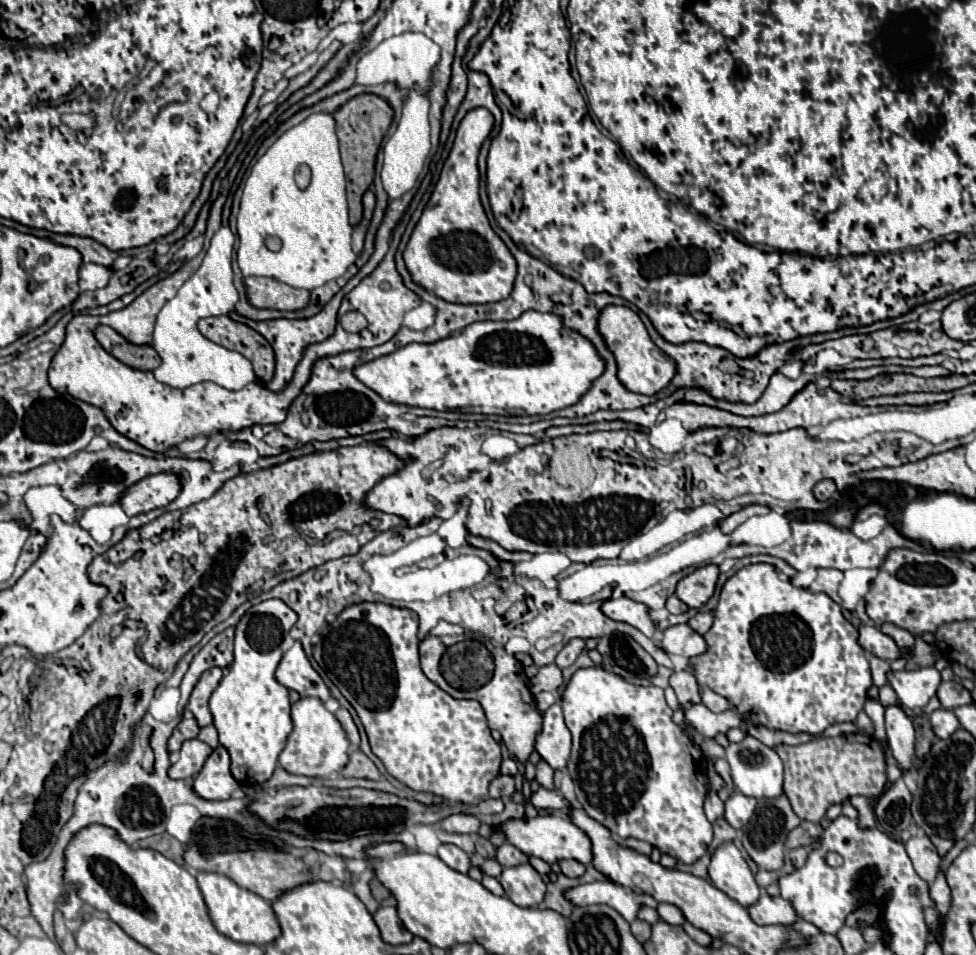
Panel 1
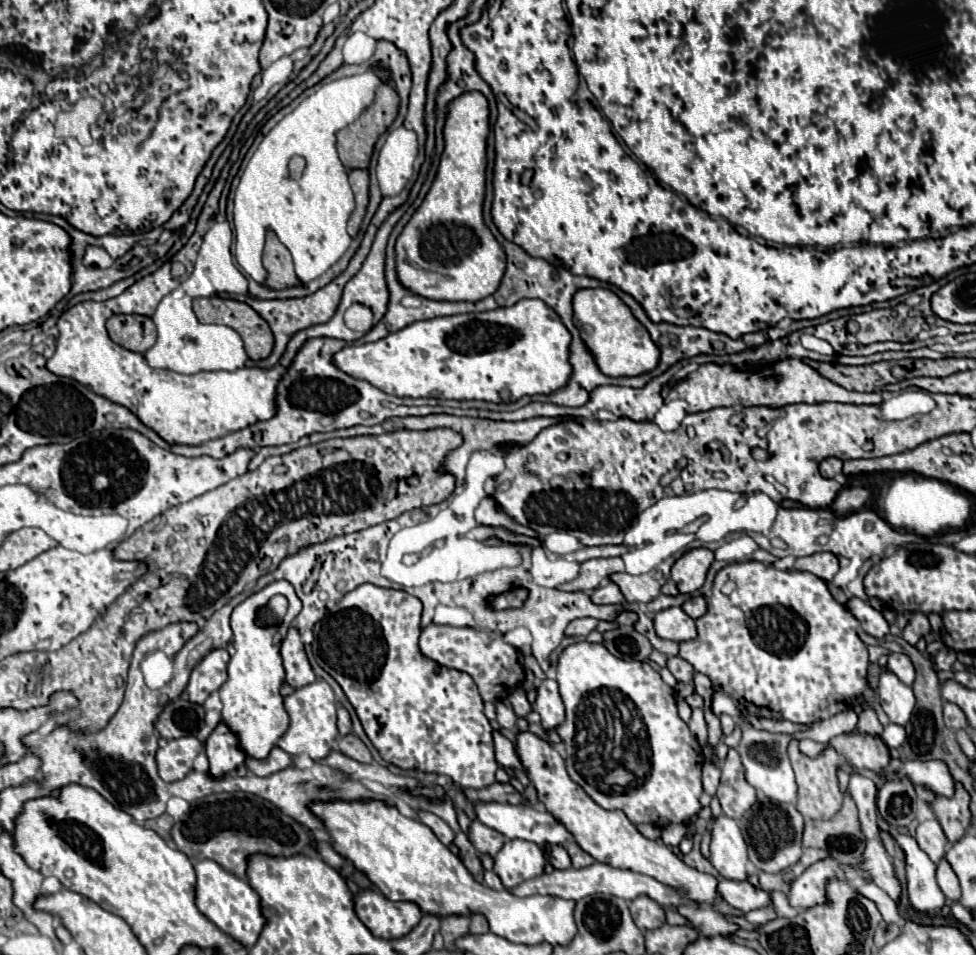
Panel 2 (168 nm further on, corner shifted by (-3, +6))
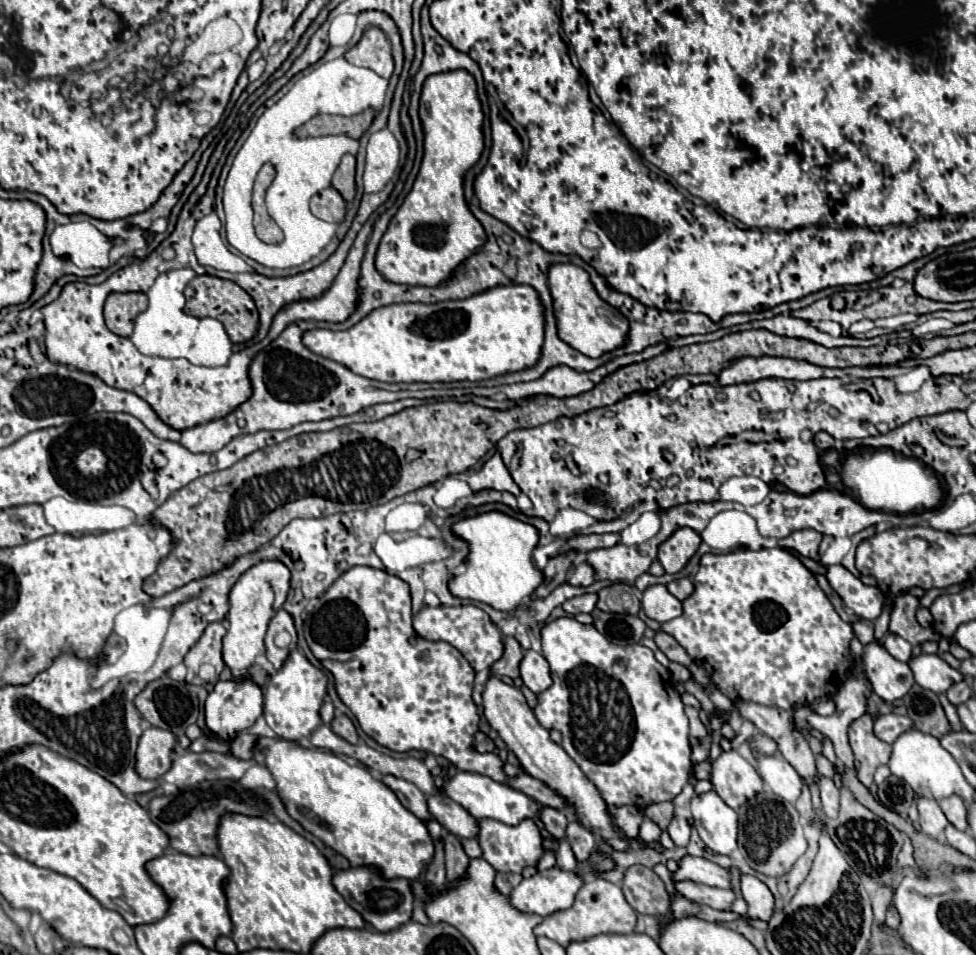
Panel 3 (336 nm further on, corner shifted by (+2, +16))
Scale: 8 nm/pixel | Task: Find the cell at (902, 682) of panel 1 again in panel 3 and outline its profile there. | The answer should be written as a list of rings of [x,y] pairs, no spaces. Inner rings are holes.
[[[887,634],[887,636],[883,638],[883,646],[885,646],[885,650],[887,650],[893,658],[897,658],[897,660],[901,660],[901,662],[907,662],[907,660],[911,658],[911,652],[913,652],[913,646],[911,646],[907,640],[903,640],[903,638],[895,636],[895,634]]]

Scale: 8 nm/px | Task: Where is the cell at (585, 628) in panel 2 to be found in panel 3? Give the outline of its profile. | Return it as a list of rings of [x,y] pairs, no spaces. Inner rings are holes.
[[[583,594],[583,596],[575,596],[571,600],[567,600],[563,604],[563,610],[569,614],[569,616],[575,616],[579,612],[587,612],[591,614],[593,608],[595,608],[595,602],[597,602],[597,594]]]

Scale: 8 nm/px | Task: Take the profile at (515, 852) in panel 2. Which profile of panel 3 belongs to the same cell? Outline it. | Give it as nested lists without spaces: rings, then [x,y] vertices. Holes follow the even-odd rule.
[[[479,820],[479,846],[483,850],[483,858],[497,872],[523,872],[527,866],[535,866],[543,856],[543,838],[533,820],[525,820],[519,826],[507,826],[497,820]]]

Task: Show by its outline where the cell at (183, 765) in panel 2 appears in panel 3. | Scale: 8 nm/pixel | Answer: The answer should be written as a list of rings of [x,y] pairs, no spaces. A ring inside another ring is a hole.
[[[149,728],[143,732],[137,748],[137,772],[143,778],[159,778],[169,772],[173,760],[173,750],[177,746],[177,736],[161,728]]]

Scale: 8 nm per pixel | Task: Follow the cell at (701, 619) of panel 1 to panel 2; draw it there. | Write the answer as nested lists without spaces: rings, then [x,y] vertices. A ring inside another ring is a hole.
[[[694,596],[694,598],[690,598],[688,602],[684,602],[682,604],[682,610],[690,616],[690,618],[700,618],[704,612],[706,612],[706,600],[702,598],[702,596]]]

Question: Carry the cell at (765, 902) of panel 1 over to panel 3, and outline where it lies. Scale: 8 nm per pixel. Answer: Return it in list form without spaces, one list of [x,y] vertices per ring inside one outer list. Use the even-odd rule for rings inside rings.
[[[685,856],[679,862],[679,870],[671,876],[673,880],[693,880],[713,888],[731,888],[731,872],[725,872],[725,868],[707,858]]]

